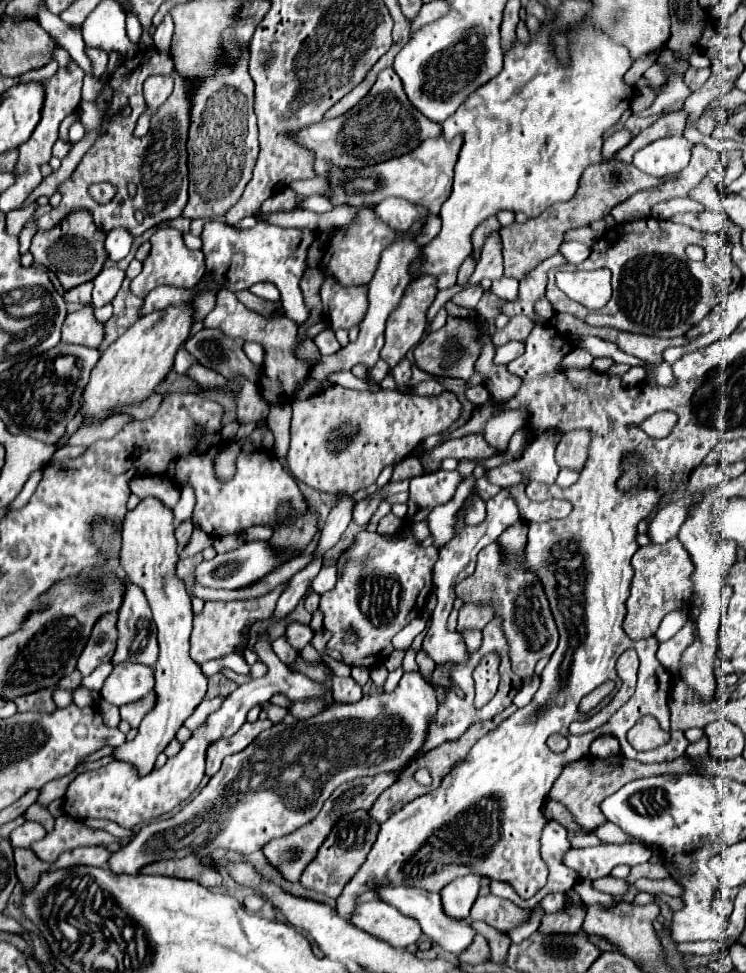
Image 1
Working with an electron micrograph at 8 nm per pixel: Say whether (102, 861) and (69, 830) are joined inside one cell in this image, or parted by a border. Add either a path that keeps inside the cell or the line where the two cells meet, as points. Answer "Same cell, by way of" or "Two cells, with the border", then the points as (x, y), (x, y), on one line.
Two cells, with the border (52, 866), (60, 858), (60, 855), (62, 855), (62, 853), (65, 853), (66, 851), (73, 851), (74, 849), (77, 849), (81, 846), (106, 846)

